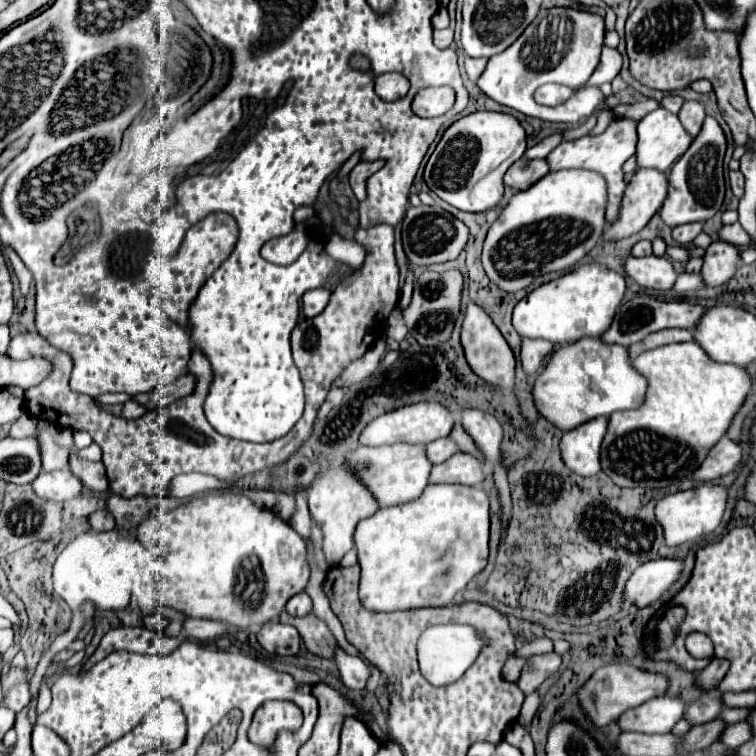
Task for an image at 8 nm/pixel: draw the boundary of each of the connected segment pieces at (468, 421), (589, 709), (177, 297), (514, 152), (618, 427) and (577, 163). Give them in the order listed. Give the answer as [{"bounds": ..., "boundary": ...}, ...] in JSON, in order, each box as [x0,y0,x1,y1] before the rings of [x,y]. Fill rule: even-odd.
[{"bounds":[461,409,503,465],"boundary":[[[465,409],[461,415],[463,429],[473,437],[475,445],[481,453],[491,461],[491,465],[499,465],[499,447],[503,441],[503,425],[489,413],[479,409]]]},{"bounds":[579,661,669,727],"boundary":[[[623,661],[623,663],[613,663],[613,665],[605,665],[597,669],[595,675],[579,691],[579,699],[581,699],[585,713],[591,717],[591,721],[597,727],[605,727],[611,721],[619,719],[619,715],[625,713],[627,709],[633,709],[657,695],[665,695],[667,691],[669,691],[669,677],[665,677],[663,673],[651,673],[645,669],[637,669]]]},{"bounds":[163,213,237,329],"boundary":[[[213,213],[213,215],[205,217],[203,221],[199,221],[197,225],[193,225],[187,231],[181,249],[177,251],[177,255],[171,261],[171,265],[175,269],[175,275],[177,275],[175,277],[175,287],[169,291],[169,295],[163,301],[165,313],[175,323],[179,323],[185,329],[191,329],[189,309],[191,309],[199,289],[205,285],[205,281],[211,277],[211,273],[229,257],[235,243],[237,243],[237,225],[235,225],[233,217],[227,215],[227,213]]]},{"bounds":[425,111,525,213],"boundary":[[[493,111],[471,113],[455,121],[443,133],[425,167],[425,183],[439,199],[447,201],[449,205],[469,213],[483,213],[501,201],[503,175],[517,159],[523,157],[525,149],[525,129],[513,115]]]},{"bounds":[601,341,753,487],"boundary":[[[695,341],[645,351],[633,367],[649,379],[647,399],[637,411],[617,411],[609,417],[601,465],[619,487],[669,487],[701,467],[709,449],[725,437],[753,383],[743,367],[713,361]]]},{"bounds":[549,119,637,223],"boundary":[[[613,119],[613,123],[601,133],[601,135],[587,135],[575,141],[567,141],[561,143],[559,147],[555,147],[549,155],[549,167],[551,171],[559,171],[559,169],[591,169],[591,171],[599,171],[609,185],[609,203],[607,203],[607,221],[613,223],[619,217],[619,209],[621,209],[621,197],[625,193],[625,179],[623,179],[623,163],[635,155],[637,149],[637,131],[635,131],[637,123],[629,121],[629,119]]]}]

